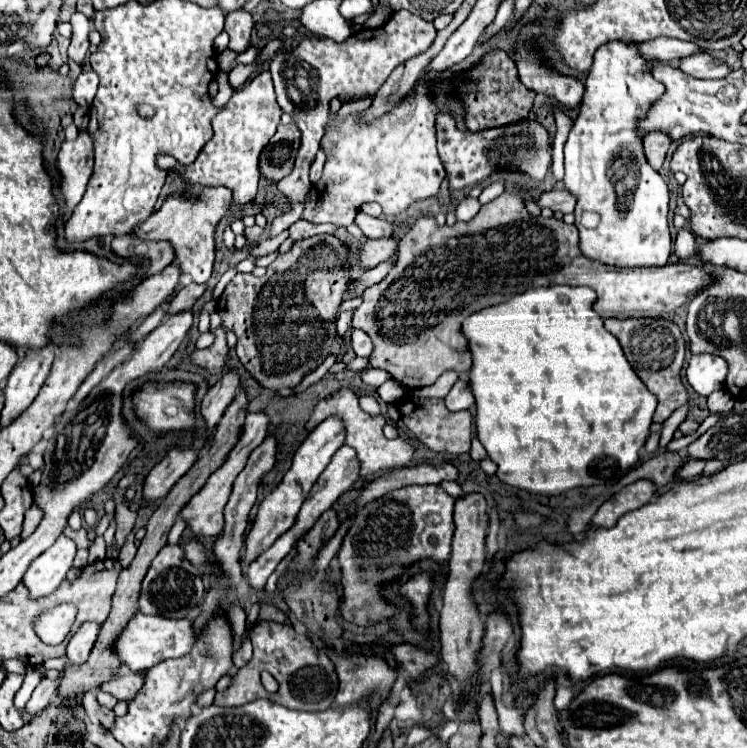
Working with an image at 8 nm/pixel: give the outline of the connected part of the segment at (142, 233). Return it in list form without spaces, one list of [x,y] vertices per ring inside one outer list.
[[[184,186],[184,190],[180,194],[170,194],[162,208],[156,210],[142,226],[138,226],[138,230],[134,230],[134,234],[142,240],[168,240],[172,242],[174,250],[176,250],[176,262],[180,264],[182,272],[190,274],[194,282],[202,284],[208,282],[208,278],[212,276],[212,266],[214,266],[214,234],[216,234],[216,226],[218,222],[228,216],[234,210],[234,194],[230,188],[226,186]]]

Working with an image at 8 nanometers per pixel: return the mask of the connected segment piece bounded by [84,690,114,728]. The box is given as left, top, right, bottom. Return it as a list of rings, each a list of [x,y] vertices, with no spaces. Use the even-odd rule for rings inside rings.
[[[88,690],[84,694],[84,708],[86,708],[86,712],[88,712],[88,716],[90,716],[90,720],[94,724],[110,728],[110,722],[112,722],[114,716],[110,716],[110,710],[98,706],[98,702],[96,702],[96,690]]]

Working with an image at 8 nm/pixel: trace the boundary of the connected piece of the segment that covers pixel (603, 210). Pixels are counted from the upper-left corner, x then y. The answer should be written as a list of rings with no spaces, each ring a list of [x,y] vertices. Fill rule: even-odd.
[[[612,40],[600,46],[586,78],[582,106],[564,146],[564,188],[576,198],[574,224],[580,232],[580,250],[586,258],[608,266],[664,266],[672,250],[668,230],[668,186],[648,164],[638,134],[638,122],[648,116],[650,108],[664,92],[664,84],[652,76],[648,64],[652,64],[652,60],[644,58],[634,42]],[[586,218],[592,218],[590,226]]]

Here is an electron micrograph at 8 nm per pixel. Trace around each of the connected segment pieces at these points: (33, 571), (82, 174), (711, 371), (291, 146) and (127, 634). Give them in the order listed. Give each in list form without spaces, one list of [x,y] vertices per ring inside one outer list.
[[[60,536],[30,564],[22,582],[32,600],[52,594],[64,582],[66,572],[72,568],[75,554],[76,544],[68,536]]]
[[[88,130],[78,132],[74,140],[64,140],[58,154],[58,170],[62,174],[66,218],[72,214],[74,206],[82,200],[86,182],[92,174],[92,164],[94,164],[94,140],[92,134],[88,134]]]
[[[694,354],[690,358],[686,378],[698,394],[708,396],[714,390],[724,388],[726,372],[728,372],[728,362],[724,358],[714,354]]]
[[[290,122],[288,126],[280,124],[274,138],[270,138],[266,150],[262,152],[262,158],[260,158],[260,170],[262,174],[270,180],[270,182],[278,182],[280,178],[288,176],[292,170],[294,170],[294,160],[296,160],[296,154],[298,154],[298,148],[300,148],[300,130],[294,122]]]
[[[136,612],[134,618],[128,622],[128,626],[114,640],[112,652],[118,656],[118,660],[122,664],[126,664],[130,670],[138,672],[138,670],[144,670],[144,668],[152,668],[162,660],[188,654],[194,646],[194,640],[196,640],[196,634],[192,630],[190,620],[154,618],[154,616],[144,616],[140,612]]]

